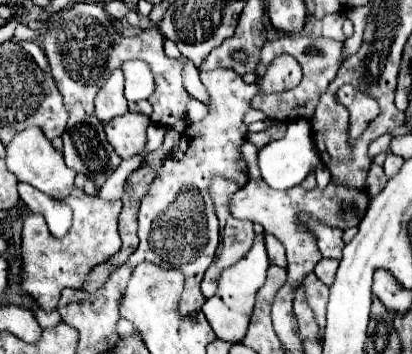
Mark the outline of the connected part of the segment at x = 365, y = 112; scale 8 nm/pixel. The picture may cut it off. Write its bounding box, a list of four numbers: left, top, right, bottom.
[336,86,378,142]

